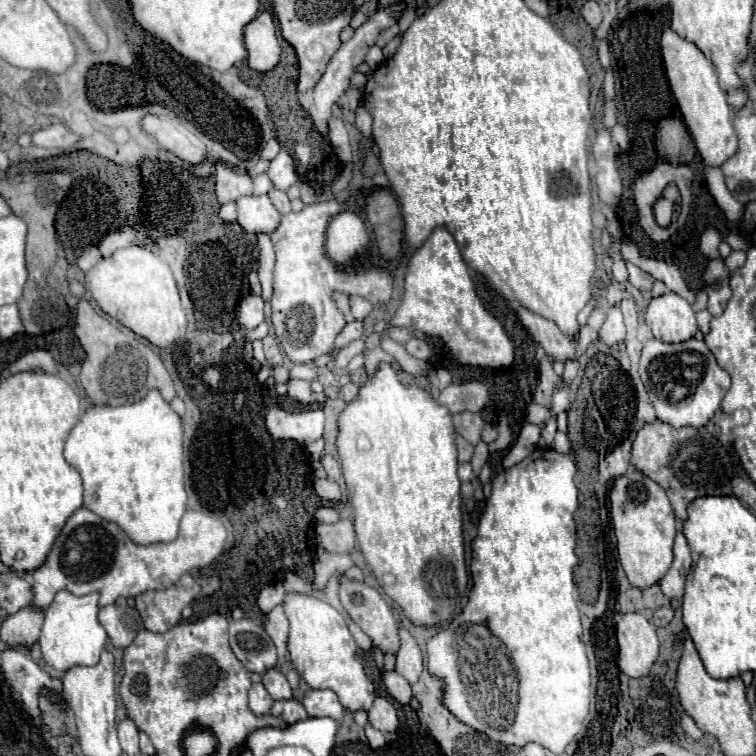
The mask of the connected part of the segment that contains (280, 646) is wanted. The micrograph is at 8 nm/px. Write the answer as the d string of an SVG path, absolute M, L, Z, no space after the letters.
M276 606L272 612L268 612L268 620L266 620L264 628L266 628L266 634L274 642L276 650L278 650L278 656L286 658L288 656L288 648L286 648L286 642L288 642L288 618L286 618L282 606Z

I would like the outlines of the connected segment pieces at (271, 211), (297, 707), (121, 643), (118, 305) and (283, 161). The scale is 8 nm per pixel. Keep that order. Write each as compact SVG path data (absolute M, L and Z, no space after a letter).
M266 194L242 196L236 200L236 204L238 204L238 224L248 234L258 234L258 232L270 234L280 222L280 214Z
M290 698L290 700L276 700L272 710L270 710L270 714L278 716L278 718L284 718L286 724L296 724L296 722L308 718L304 706L298 700L294 700L294 698Z
M118 604L104 606L98 614L100 624L106 628L114 648L126 648L140 630L140 616L134 608L122 608Z
M128 246L116 250L110 258L102 258L86 272L86 288L92 292L102 312L158 348L174 344L186 332L186 314L170 266L142 246Z
M280 150L280 154L274 160L270 160L268 176L270 176L270 180L274 182L274 186L278 190L288 190L292 184L296 184L298 174L296 174L292 154L286 152L286 150Z

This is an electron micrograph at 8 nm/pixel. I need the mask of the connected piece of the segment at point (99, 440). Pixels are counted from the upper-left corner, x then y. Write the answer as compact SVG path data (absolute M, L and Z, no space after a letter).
M148 390L138 402L120 406L94 404L84 412L70 432L64 448L64 458L80 472L84 480L84 508L116 522L132 542L146 546L156 542L172 542L178 534L178 524L186 512L188 494L184 490L184 426L182 418L170 408L158 390Z

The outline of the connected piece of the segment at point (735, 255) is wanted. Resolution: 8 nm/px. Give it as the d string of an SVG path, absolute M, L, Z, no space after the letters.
M732 250L732 254L730 254L724 262L726 262L728 272L730 272L730 274L734 274L734 272L744 264L744 260L746 260L746 254L744 254L742 250Z

